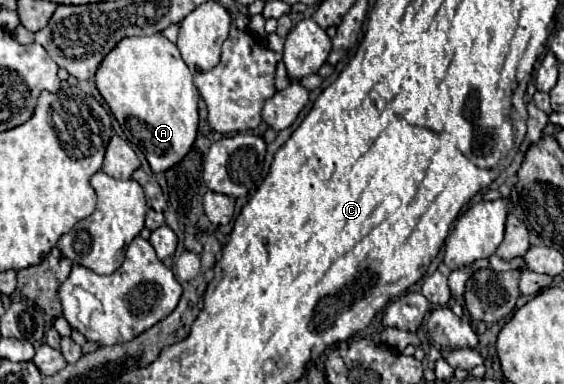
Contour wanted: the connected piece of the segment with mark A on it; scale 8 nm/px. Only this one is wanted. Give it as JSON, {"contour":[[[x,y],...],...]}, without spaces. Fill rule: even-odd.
{"contour":[[[162,33],[124,37],[102,59],[94,81],[126,139],[144,153],[154,173],[170,169],[190,151],[198,131],[200,95],[192,83],[192,71],[182,61],[178,47]],[[128,117],[136,117],[138,125],[126,125]]]}

